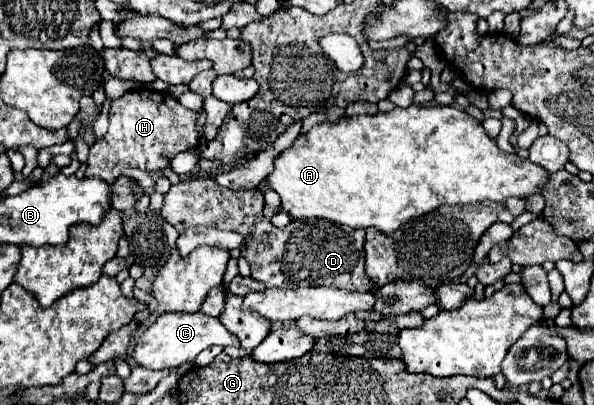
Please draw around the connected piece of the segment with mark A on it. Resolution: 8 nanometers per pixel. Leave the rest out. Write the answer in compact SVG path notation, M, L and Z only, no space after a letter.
M409 105L407 109L403 107L395 107L393 111L389 113L375 113L375 115L359 115L359 117L343 117L339 123L331 125L331 123L319 123L317 127L313 127L307 135L307 141L305 137L297 137L295 143L285 149L283 153L279 153L279 157L275 159L275 169L267 175L267 181L271 185L271 189L275 189L281 197L281 209L283 211L289 211L293 219L329 219L333 223L339 223L339 225L347 225L351 229L367 229L367 227L377 227L379 231L383 233L393 233L397 231L403 223L415 219L415 217L421 217L429 211L435 211L439 209L441 205L481 205L485 201L491 201L491 203L503 203L507 201L509 197L519 197L519 199L527 199L529 195L535 195L535 193L541 193L543 185L549 181L549 171L543 169L541 165L537 163L531 163L529 159L521 159L519 155L515 153L505 153L497 147L497 141L493 137L489 137L481 125L481 121L477 121L475 117L471 117L469 113L465 113L463 109L455 107L455 105Z

